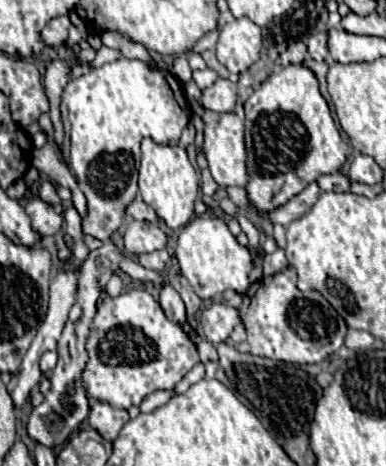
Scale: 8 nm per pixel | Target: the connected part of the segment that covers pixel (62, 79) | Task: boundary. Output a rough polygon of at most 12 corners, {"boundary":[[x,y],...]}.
{"boundary":[[59,58],[47,66],[43,86],[51,102],[55,142],[63,146],[59,114],[61,92],[71,78],[71,64]]}

